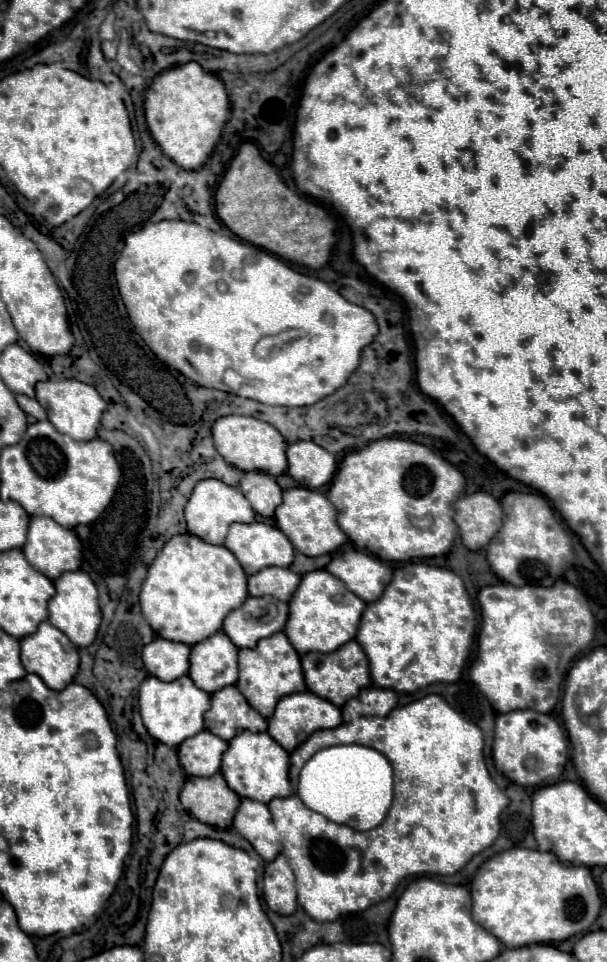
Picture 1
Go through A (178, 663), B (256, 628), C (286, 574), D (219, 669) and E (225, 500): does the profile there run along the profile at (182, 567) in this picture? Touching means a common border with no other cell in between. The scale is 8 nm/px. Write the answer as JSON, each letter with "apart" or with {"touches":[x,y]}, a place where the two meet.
{"A":{"touches":[173,641]},"B":{"touches":[231,610]},"C":{"touches":[247,586]},"D":{"touches":[207,638]},"E":{"touches":[203,539]}}

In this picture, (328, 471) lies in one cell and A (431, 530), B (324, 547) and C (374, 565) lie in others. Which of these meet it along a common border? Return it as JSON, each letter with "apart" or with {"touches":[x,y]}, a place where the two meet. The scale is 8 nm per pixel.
{"A":{"touches":[334,473]},"B":{"touches":[309,488]},"C":"apart"}

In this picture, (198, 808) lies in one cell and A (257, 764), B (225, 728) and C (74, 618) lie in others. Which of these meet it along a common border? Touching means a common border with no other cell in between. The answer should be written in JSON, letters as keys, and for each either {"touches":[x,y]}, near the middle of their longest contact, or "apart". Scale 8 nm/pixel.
{"A":{"touches":[229,786]},"B":"apart","C":"apart"}

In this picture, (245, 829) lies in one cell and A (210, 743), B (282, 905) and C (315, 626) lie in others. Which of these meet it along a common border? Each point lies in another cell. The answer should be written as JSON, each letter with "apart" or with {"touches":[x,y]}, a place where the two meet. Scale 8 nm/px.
{"A":"apart","B":{"touches":[272,859]},"C":"apart"}

